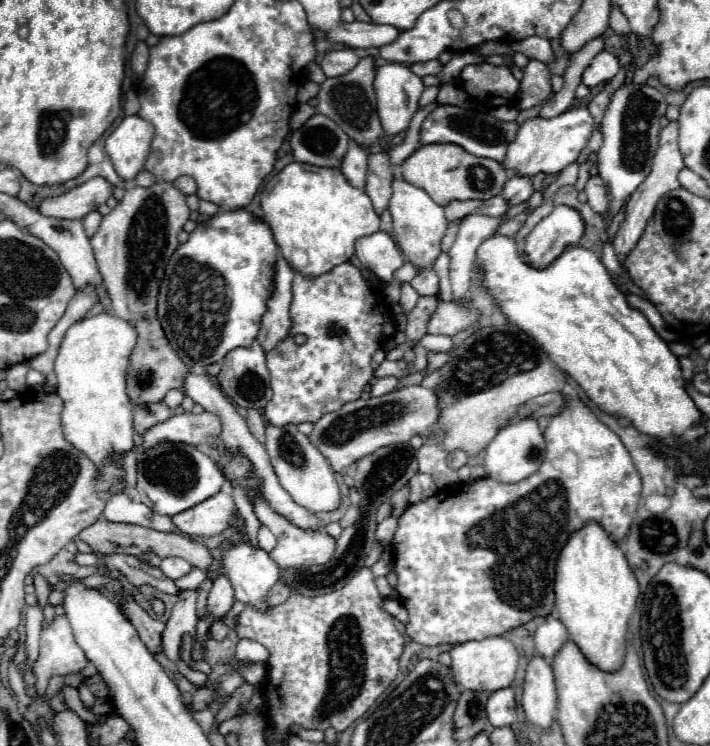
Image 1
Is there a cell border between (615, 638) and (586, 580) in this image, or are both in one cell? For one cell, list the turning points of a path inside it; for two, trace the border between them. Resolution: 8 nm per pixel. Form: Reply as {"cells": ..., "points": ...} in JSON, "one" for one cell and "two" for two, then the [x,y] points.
{"cells":"one","points":[[615,629]]}

